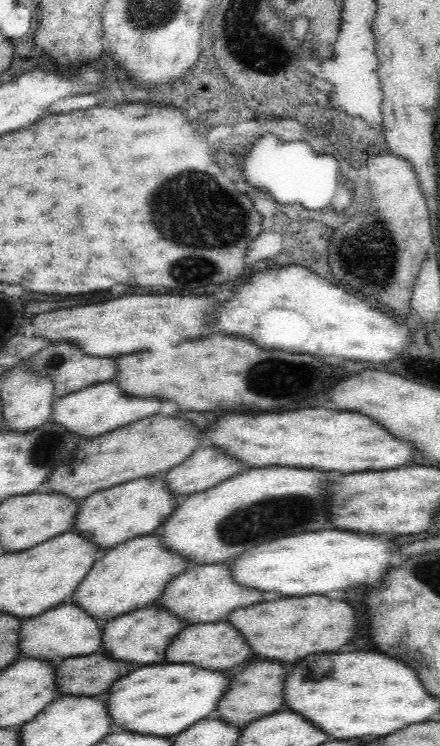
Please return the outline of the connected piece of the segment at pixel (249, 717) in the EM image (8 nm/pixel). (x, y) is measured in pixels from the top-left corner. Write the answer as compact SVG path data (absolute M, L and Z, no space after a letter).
M266 660L266 662L250 664L238 676L234 676L234 682L230 682L228 694L224 694L224 698L216 706L215 715L243 729L246 724L258 720L258 718L283 710L285 708L284 684L286 684L286 678L288 678L288 670L282 662Z

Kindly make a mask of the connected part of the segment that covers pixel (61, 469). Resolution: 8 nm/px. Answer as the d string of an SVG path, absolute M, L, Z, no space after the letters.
M154 414L152 418L143 418L139 421L131 422L126 426L97 437L80 437L76 460L56 466L56 470L52 470L52 476L46 480L45 486L42 486L41 489L58 491L81 501L96 491L122 484L133 478L152 477L156 472L167 472L174 466L184 462L188 456L192 456L194 451L200 447L200 442L203 439L202 430L192 420Z

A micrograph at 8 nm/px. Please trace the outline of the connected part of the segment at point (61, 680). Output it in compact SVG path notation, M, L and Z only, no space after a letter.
M100 651L57 661L56 681L60 694L101 696L112 688L116 680L133 670L132 666L134 664Z

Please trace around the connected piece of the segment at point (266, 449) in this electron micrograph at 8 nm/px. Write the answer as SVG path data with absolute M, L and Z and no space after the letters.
M302 408L282 414L262 416L236 416L228 414L208 430L214 438L214 446L228 450L246 462L246 466L298 466L298 468L320 468L334 472L364 472L364 470L394 470L408 466L418 454L412 442L396 438L380 422L352 410L330 410L330 408Z

